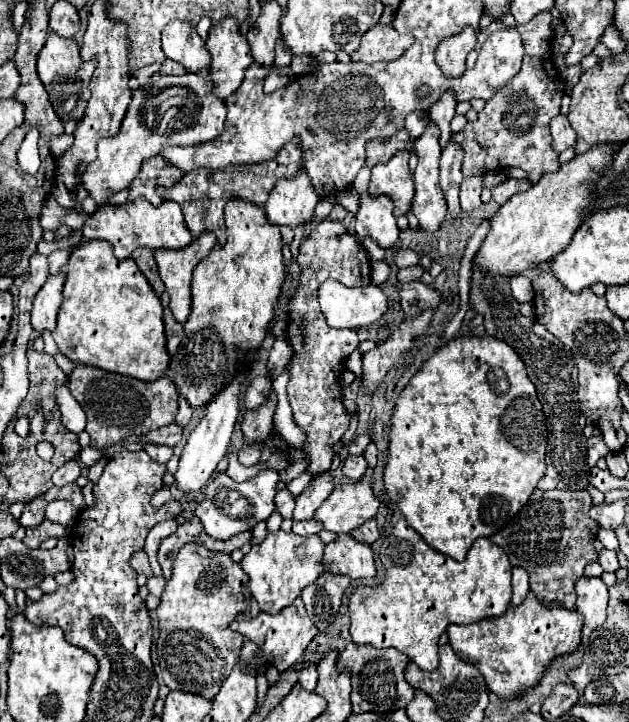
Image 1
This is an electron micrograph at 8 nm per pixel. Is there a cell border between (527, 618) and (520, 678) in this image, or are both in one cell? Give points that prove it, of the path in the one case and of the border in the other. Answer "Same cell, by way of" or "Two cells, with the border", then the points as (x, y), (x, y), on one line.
Same cell, by way of (521, 653), (527, 675)

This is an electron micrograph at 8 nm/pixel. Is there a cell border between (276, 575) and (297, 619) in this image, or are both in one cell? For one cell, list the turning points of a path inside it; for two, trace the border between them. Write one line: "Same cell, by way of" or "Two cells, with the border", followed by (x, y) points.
Two cells, with the border (262, 611), (268, 612), (269, 614), (280, 614), (281, 610), (284, 610), (287, 606), (292, 606), (293, 602), (295, 602), (295, 600), (300, 597)

